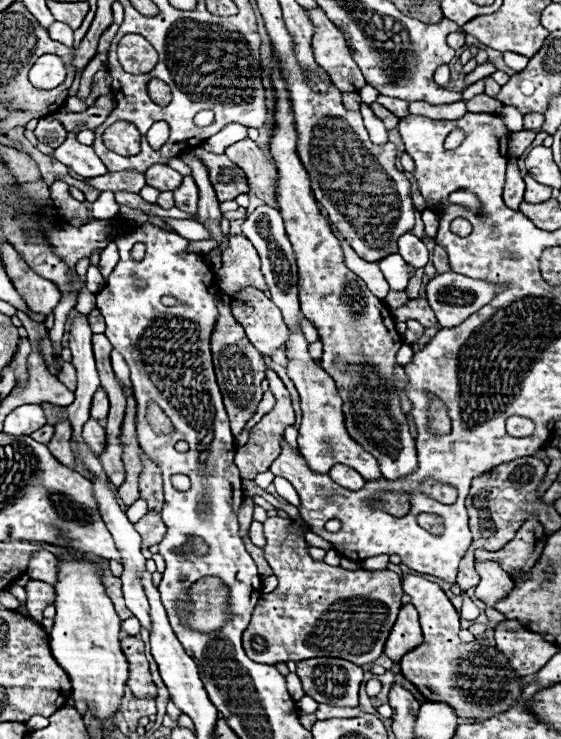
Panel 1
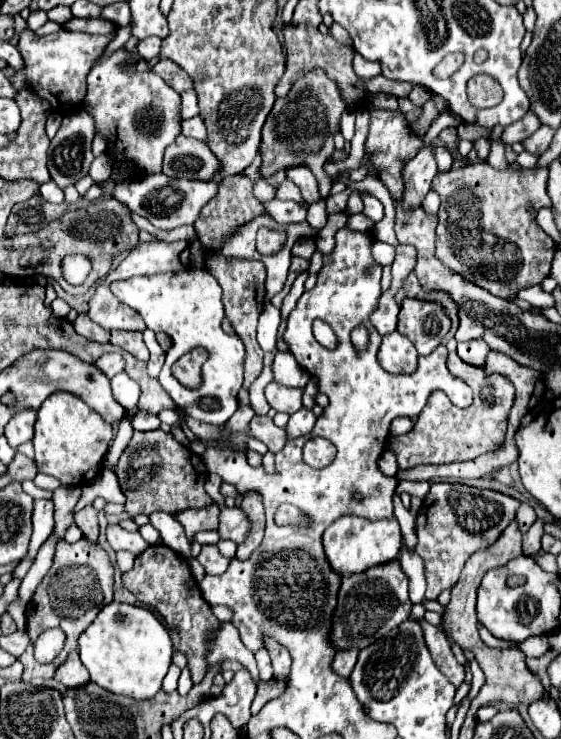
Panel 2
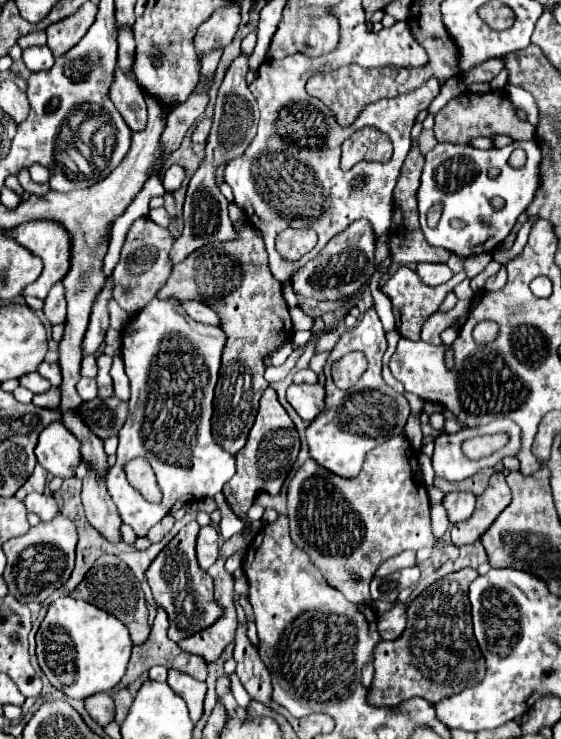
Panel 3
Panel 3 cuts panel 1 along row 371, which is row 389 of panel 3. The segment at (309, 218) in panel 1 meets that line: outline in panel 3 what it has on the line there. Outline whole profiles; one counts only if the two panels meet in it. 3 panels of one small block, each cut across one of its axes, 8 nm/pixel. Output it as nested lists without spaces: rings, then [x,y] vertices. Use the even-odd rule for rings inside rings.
[[[372,306],[362,316],[356,328],[340,336],[340,340],[336,342],[334,350],[330,352],[326,360],[326,366],[324,366],[324,374],[326,374],[326,400],[324,402],[326,404],[322,412],[306,428],[306,440],[310,448],[310,456],[320,466],[330,468],[338,476],[344,476],[344,478],[356,476],[362,468],[366,454],[372,448],[404,432],[404,424],[408,420],[410,408],[408,408],[406,398],[398,394],[396,390],[392,390],[382,380],[382,354],[384,352],[386,352],[386,336],[384,336],[378,312]],[[352,350],[362,350],[366,354],[368,370],[350,390],[338,390],[330,378],[330,364]]]

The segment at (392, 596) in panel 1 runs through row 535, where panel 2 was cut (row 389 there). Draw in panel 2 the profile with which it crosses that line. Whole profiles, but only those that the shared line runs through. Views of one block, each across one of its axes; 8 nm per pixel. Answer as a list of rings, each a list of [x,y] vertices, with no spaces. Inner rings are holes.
[[[270,382],[266,386],[266,400],[274,410],[294,414],[298,408],[302,408],[302,390],[284,388],[276,382]]]

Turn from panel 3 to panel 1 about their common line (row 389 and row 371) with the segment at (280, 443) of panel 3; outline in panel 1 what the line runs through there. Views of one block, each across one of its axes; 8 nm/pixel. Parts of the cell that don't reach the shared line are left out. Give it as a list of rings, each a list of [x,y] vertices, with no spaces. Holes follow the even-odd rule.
[[[272,370],[266,372],[266,378],[268,378],[270,390],[272,390],[274,396],[276,396],[276,406],[274,406],[266,416],[262,416],[262,420],[250,430],[248,442],[236,450],[234,464],[240,468],[240,476],[242,476],[244,480],[254,480],[260,472],[266,472],[266,470],[270,468],[270,464],[272,464],[272,462],[280,456],[280,452],[282,452],[282,448],[280,448],[280,438],[282,438],[282,434],[284,434],[284,428],[290,426],[290,424],[294,424],[292,400],[290,400],[290,394],[288,394],[286,386],[282,384],[282,380],[280,380]]]

